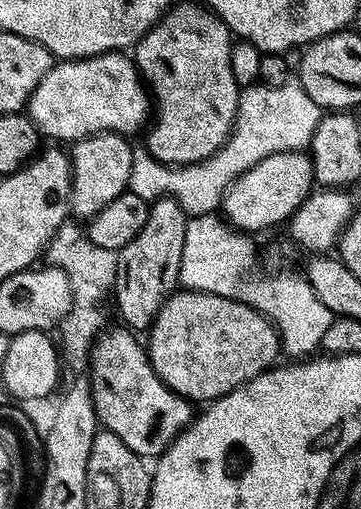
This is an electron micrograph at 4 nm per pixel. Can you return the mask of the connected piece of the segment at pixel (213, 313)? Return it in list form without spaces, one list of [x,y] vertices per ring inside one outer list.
[[[182,288],[171,294],[150,326],[148,337],[156,376],[192,404],[213,402],[271,369],[280,358],[278,332],[265,316],[243,302],[199,290]]]

